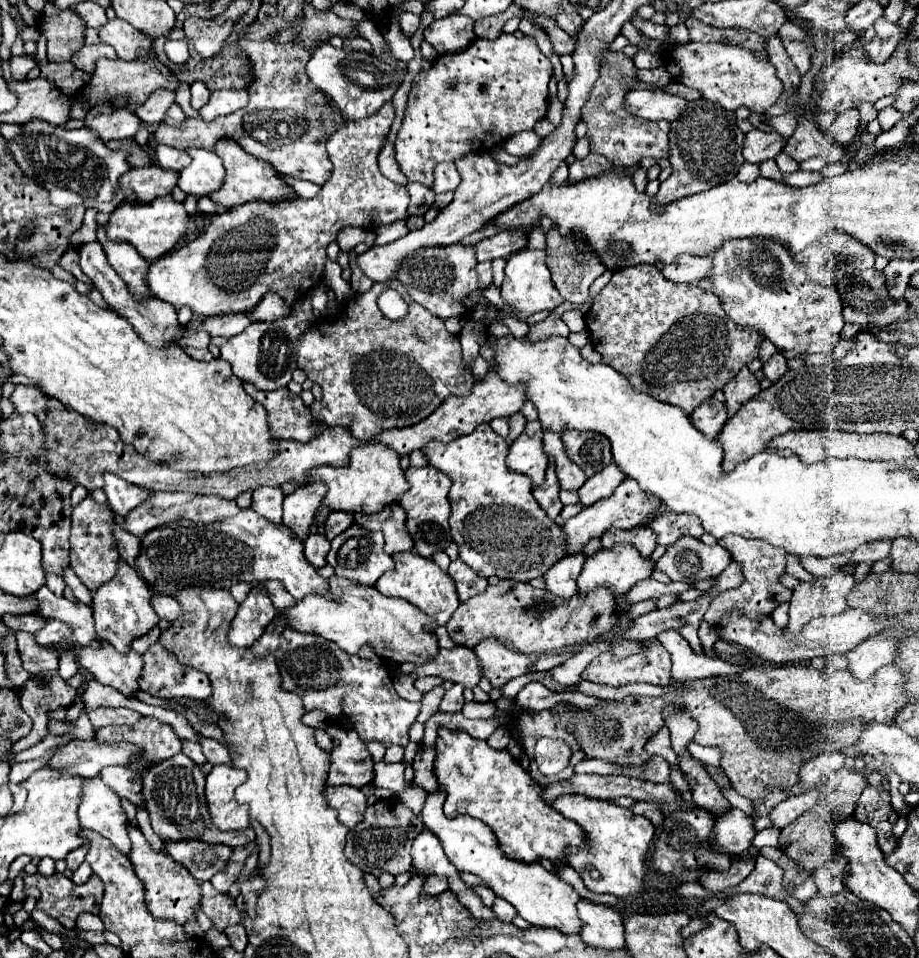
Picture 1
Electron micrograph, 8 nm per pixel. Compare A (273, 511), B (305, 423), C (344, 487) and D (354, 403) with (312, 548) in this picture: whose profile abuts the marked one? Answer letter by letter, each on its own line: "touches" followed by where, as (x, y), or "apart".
A: apart
B: apart
C: apart
D: apart

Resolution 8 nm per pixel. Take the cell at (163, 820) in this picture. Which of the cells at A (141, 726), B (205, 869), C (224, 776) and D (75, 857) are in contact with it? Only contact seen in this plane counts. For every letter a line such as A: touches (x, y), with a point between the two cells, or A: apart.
A: touches (168, 757)
B: touches (199, 840)
C: touches (211, 816)
D: apart

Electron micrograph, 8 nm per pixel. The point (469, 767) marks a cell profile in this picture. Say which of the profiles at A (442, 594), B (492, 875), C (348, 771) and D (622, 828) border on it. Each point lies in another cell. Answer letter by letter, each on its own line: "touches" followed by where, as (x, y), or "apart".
A: apart
B: touches (486, 826)
C: apart
D: touches (575, 823)

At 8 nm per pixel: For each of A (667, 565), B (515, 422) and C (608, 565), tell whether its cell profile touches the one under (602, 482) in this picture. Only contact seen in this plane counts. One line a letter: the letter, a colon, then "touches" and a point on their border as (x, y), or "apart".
A: apart
B: apart
C: apart

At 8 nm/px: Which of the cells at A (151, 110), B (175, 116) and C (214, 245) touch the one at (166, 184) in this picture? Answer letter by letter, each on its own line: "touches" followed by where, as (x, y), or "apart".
A: apart
B: apart
C: apart

